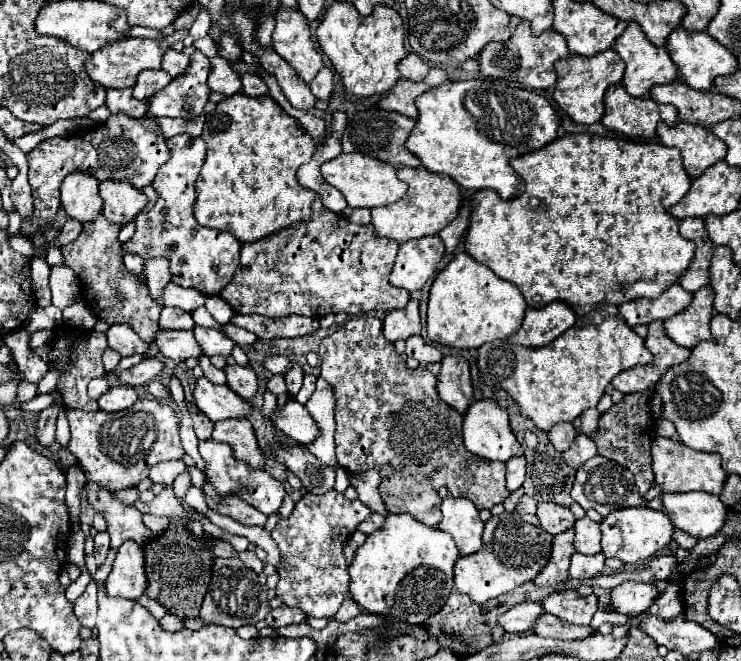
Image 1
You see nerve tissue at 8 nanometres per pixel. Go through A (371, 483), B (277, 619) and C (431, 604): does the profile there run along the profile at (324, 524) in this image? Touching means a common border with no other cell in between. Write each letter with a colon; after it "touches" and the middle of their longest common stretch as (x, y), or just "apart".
A: touches (365, 504)
B: touches (301, 609)
C: touches (349, 579)

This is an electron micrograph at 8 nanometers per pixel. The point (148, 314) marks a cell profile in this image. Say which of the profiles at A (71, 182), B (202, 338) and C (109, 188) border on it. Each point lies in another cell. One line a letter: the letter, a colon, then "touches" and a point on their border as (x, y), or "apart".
A: touches (93, 218)
B: apart
C: touches (110, 220)

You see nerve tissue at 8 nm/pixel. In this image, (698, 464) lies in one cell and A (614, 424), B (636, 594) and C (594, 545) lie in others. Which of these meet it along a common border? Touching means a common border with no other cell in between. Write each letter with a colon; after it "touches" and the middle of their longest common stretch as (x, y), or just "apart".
A: touches (651, 460)
B: apart
C: apart

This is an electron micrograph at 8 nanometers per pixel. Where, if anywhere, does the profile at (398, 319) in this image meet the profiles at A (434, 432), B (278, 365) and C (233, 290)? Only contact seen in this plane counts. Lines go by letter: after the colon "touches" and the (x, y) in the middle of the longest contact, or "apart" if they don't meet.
A: touches (383, 335)
B: apart
C: touches (399, 308)

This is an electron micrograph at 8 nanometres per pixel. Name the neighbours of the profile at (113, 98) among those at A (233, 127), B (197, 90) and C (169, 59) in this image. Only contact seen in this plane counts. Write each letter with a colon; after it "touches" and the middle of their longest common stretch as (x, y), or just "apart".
A: apart
B: touches (146, 108)
C: apart

